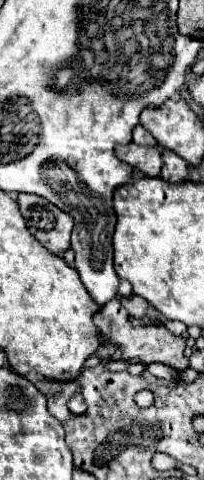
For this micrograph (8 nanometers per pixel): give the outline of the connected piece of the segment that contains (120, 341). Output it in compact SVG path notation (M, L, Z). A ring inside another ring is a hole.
M112 299L110 303L106 303L102 307L102 311L96 317L93 317L93 321L100 325L102 337L112 341L122 351L122 360L124 362L112 362L111 366L106 366L111 371L126 370L131 363L142 363L142 365L162 363L162 365L168 365L168 367L172 367L176 371L188 369L188 357L184 355L184 347L186 347L184 337L170 333L162 323L150 323L150 325L142 325L142 327L132 327L128 313L118 303L118 299Z

